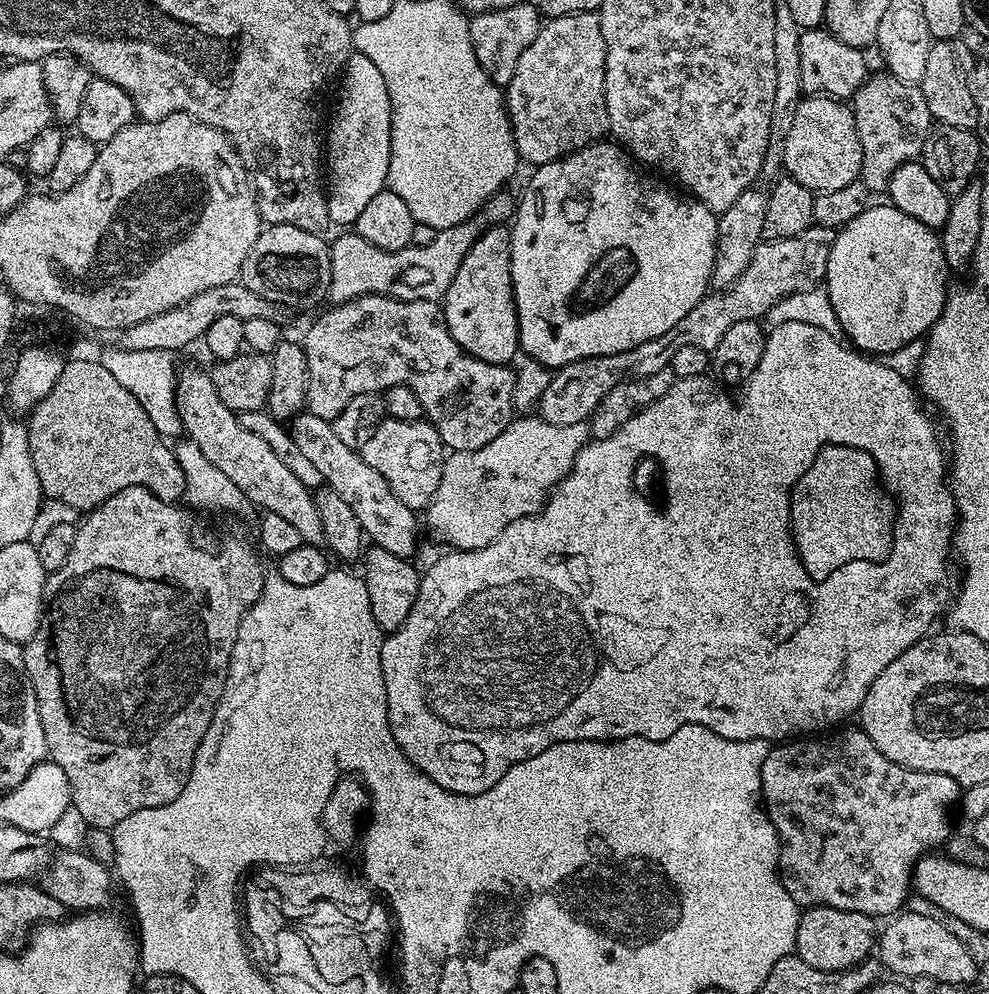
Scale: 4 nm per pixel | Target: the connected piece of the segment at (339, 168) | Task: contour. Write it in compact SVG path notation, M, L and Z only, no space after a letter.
M353 51L348 57L348 61L344 63L344 71L339 77L340 97L336 100L336 109L332 112L332 121L326 124L326 195L328 197L328 219L333 225L348 224L344 226L355 225L358 214L362 214L363 208L374 198L374 194L385 191L388 183L388 171L390 170L390 94L386 90L386 82L379 72L378 66L374 66L374 62L370 62L370 58L366 58L366 54Z

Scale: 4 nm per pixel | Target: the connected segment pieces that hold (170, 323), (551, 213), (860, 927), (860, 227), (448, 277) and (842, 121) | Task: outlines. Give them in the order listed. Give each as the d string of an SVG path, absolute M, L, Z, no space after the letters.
M233 282L226 286L214 286L214 290L202 290L202 294L194 294L186 303L177 308L170 308L162 314L154 314L154 318L146 318L134 326L123 329L119 333L119 347L125 352L134 350L166 350L173 354L179 353L179 348L187 344L199 341L206 334L206 330L214 322L214 318L226 318L232 315L239 320L250 318L270 318L276 320L278 314L277 305L271 304L262 294L254 294L239 282Z
M608 143L587 144L585 148L571 152L561 160L539 165L533 171L536 173L528 180L528 189L525 190L524 197L518 200L514 208L514 219L510 224L512 289L516 299L520 351L530 359L545 364L550 370L564 368L570 362L586 358L622 354L626 350L634 350L634 346L666 334L670 326L678 326L678 322L682 322L682 318L686 318L686 314L690 314L690 310L694 310L694 306L698 306L700 299L710 291L714 270L717 213L711 212L705 204L695 198L689 198L684 194L675 196L670 189L651 184L646 177L636 173L637 165L629 159L619 143Z
M804 908L796 931L795 955L800 956L806 966L814 966L814 970L841 972L852 968L873 955L878 940L876 924L873 917L850 910Z
M891 202L883 203L873 203L836 232L828 259L826 291L830 306L834 306L841 333L848 335L847 343L865 354L887 354L927 337L934 322L938 322L950 291L950 269L937 229L910 218L910 214L902 214Z
M471 218L453 228L439 229L434 238L426 246L412 244L397 252L387 252L368 244L366 238L357 236L355 231L348 230L345 236L331 241L330 254L330 286L327 299L333 305L344 304L347 300L357 300L360 296L389 296L395 300L434 300L443 301L446 290L450 290L450 282L454 282L454 274L458 274L458 266L462 266L462 258L474 246L482 231L479 219Z
M808 94L791 109L792 121L784 132L784 149L778 152L779 163L783 171L794 182L802 182L813 192L838 190L841 186L850 186L850 182L860 179L862 170L862 142L858 138L858 126L854 122L851 107L845 101L831 96Z

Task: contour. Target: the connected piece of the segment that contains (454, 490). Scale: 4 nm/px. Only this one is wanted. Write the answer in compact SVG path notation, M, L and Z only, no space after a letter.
M516 418L512 423L482 448L473 452L452 452L444 461L442 482L432 501L428 503L428 528L449 549L473 552L495 542L508 524L527 516L534 516L543 508L553 488L572 471L578 454L589 443L590 428L587 423L554 426L539 418Z

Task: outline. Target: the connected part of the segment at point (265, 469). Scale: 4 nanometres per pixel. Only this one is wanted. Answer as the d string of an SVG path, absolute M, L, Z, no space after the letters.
M188 368L177 375L176 405L187 439L192 440L194 446L206 454L207 460L222 470L222 474L226 474L229 484L242 490L249 505L257 504L264 512L282 514L282 518L287 518L298 534L302 534L305 544L324 544L322 517L318 515L313 489L298 482L286 462L274 454L270 442L258 438L258 434L250 434L250 430L242 426L239 415L230 411L218 398L218 390L214 390L211 375L207 371Z

